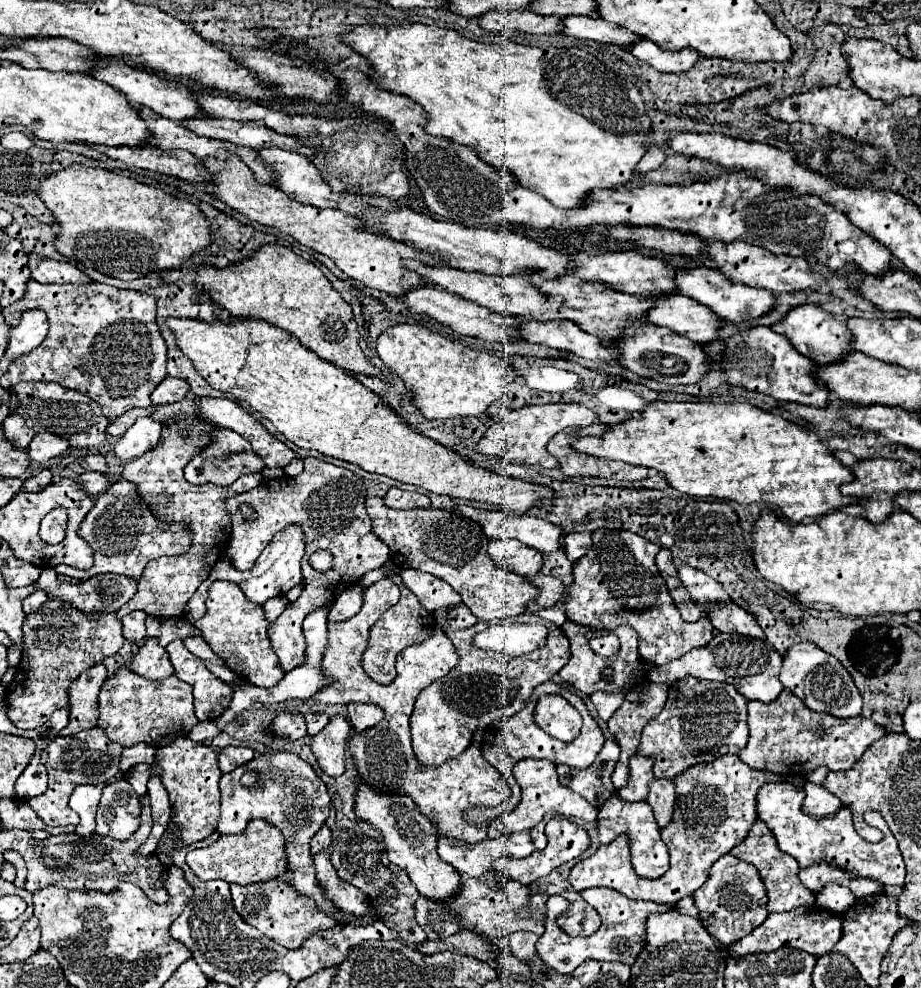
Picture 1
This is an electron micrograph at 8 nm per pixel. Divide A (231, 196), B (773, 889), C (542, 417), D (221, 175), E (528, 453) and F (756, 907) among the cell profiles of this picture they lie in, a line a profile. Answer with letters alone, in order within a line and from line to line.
A D
B
C E
F

